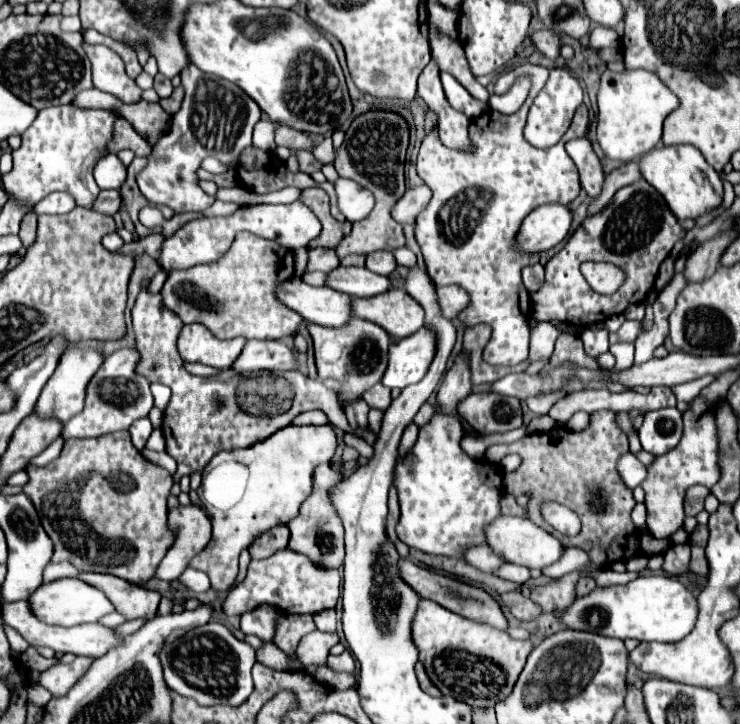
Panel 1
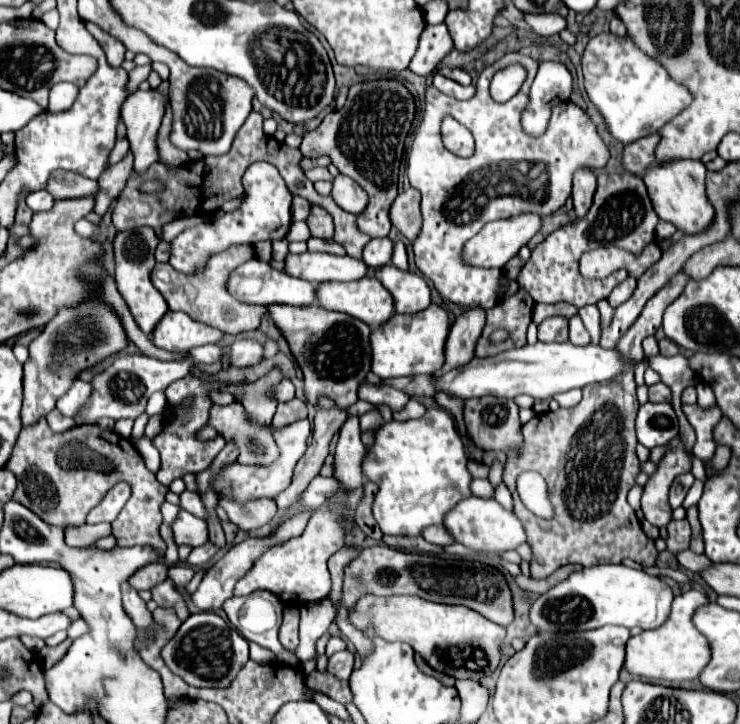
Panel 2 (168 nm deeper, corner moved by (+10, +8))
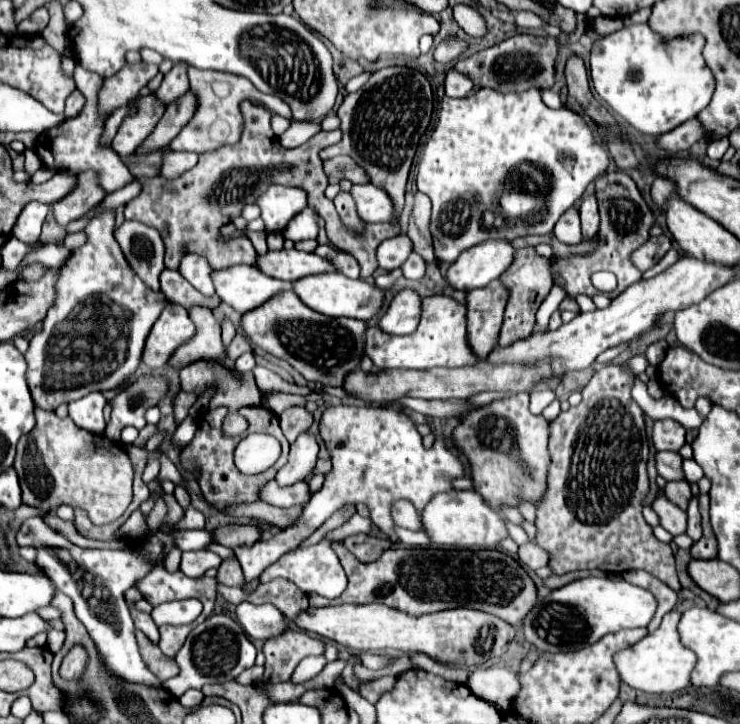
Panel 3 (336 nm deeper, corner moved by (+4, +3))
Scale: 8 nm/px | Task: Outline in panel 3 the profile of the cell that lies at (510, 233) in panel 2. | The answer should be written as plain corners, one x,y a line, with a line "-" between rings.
508,239
482,241
460,253
456,263
448,267
448,283
460,291
488,285
512,265
514,253
516,249

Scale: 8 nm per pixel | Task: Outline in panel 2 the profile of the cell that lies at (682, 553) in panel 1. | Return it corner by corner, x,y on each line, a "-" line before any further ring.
672,520
668,524
668,550
672,554
680,552
680,550
686,550
688,548
688,542
690,542
690,524
688,520

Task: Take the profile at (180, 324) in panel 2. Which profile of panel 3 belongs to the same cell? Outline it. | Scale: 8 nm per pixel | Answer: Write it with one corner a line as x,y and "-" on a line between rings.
166,305
146,339
144,363
150,369
166,365
174,351
188,343
194,335
196,325
188,317
188,311
180,309
180,305

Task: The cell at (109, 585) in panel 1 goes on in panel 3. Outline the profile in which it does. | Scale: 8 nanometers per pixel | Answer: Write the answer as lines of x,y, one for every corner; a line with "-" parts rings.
130,601
128,603
130,605
130,611
132,611
132,619
134,619
134,623
136,623
136,627
152,641
152,643
158,643
158,639
160,639
160,635
158,635
158,627
156,627
156,623
152,621
152,617
148,615
148,613
144,613
144,611
138,611
136,609
136,603
134,601

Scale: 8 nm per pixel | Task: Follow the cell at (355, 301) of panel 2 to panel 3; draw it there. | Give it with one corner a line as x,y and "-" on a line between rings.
324,273
320,277
304,277
304,281
294,281
294,293
314,311
322,313
322,315
328,315
328,317
352,317
352,319
360,319
360,321
370,321
374,319
382,305
384,305
384,291
378,289
376,285
364,281
364,279
350,279
342,273

